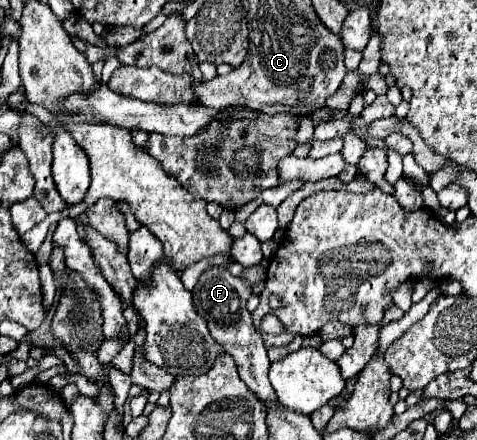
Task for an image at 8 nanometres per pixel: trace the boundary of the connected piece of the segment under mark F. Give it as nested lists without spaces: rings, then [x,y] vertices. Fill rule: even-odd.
[[[209,267],[201,273],[199,283],[193,287],[193,305],[201,317],[207,319],[209,331],[219,341],[227,353],[233,357],[237,365],[239,377],[245,381],[245,385],[265,403],[277,403],[277,395],[267,379],[267,369],[269,369],[269,357],[263,345],[261,335],[253,327],[251,313],[247,311],[247,299],[251,295],[251,287],[247,287],[239,277],[233,277],[227,269],[223,267]]]

